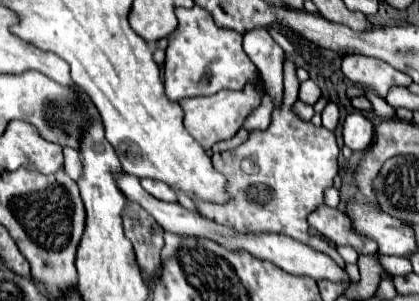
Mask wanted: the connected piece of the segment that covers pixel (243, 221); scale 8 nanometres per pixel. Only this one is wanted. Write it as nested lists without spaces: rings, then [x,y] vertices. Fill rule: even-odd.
[[[285,60],[283,106],[279,110],[273,110],[271,126],[263,132],[251,132],[249,140],[231,152],[213,154],[213,166],[227,176],[227,190],[233,200],[225,206],[211,206],[209,202],[199,202],[197,208],[203,216],[235,232],[277,232],[297,238],[299,242],[329,254],[345,270],[345,260],[337,254],[335,246],[331,246],[327,240],[309,234],[307,216],[319,204],[323,204],[323,192],[325,188],[333,186],[333,178],[337,176],[339,146],[335,142],[333,132],[325,130],[323,126],[317,128],[311,122],[303,122],[291,112],[299,88],[295,70],[297,66],[291,60]]]

